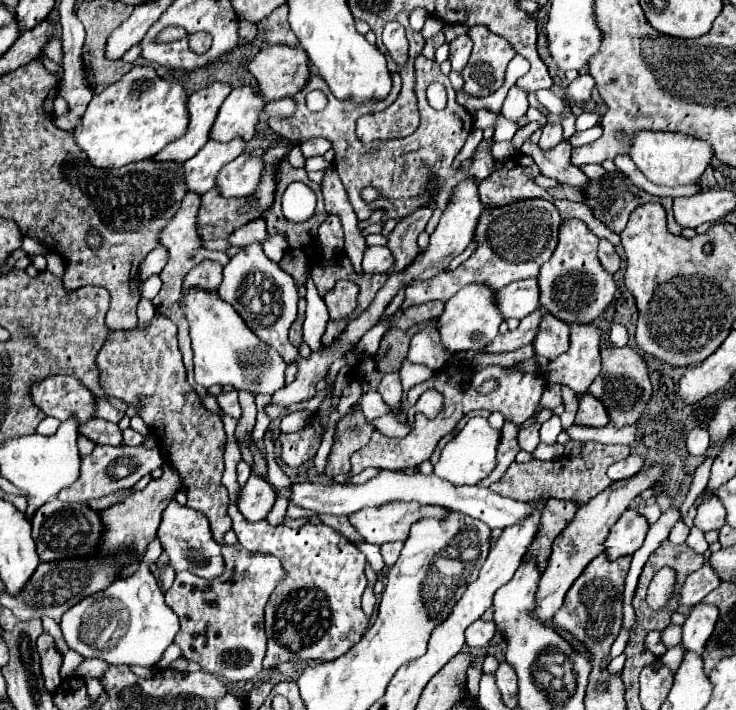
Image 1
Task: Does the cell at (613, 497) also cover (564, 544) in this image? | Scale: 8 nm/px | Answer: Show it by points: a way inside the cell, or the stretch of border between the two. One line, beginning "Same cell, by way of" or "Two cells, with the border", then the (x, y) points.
Same cell, by way of (606, 512)

